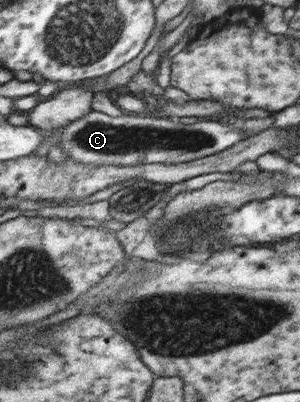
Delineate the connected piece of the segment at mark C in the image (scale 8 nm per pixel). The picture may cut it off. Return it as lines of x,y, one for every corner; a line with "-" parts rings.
91,111
89,114
68,124
61,136
63,153
69,159
83,165
135,166
139,164
175,165
190,162
229,148
242,138
241,121
234,125
217,121
199,121
182,124
177,119
151,117
144,114
111,116

